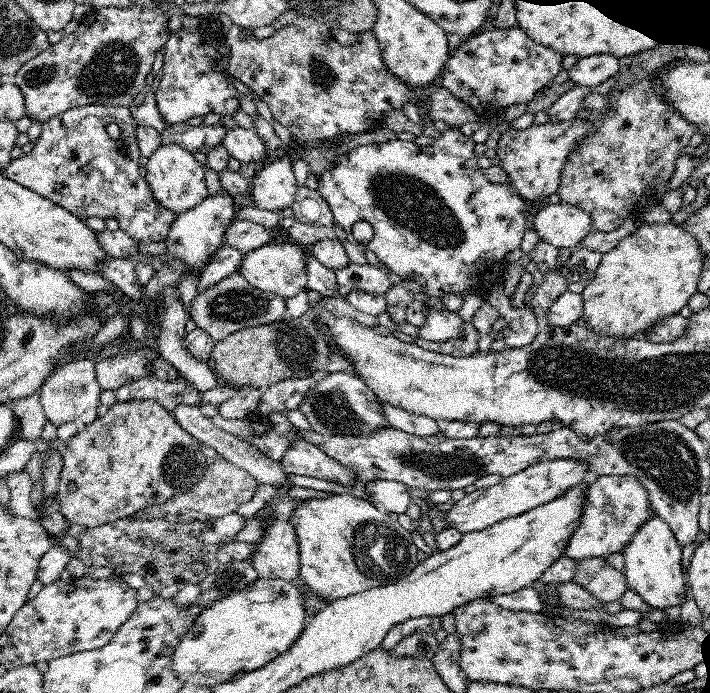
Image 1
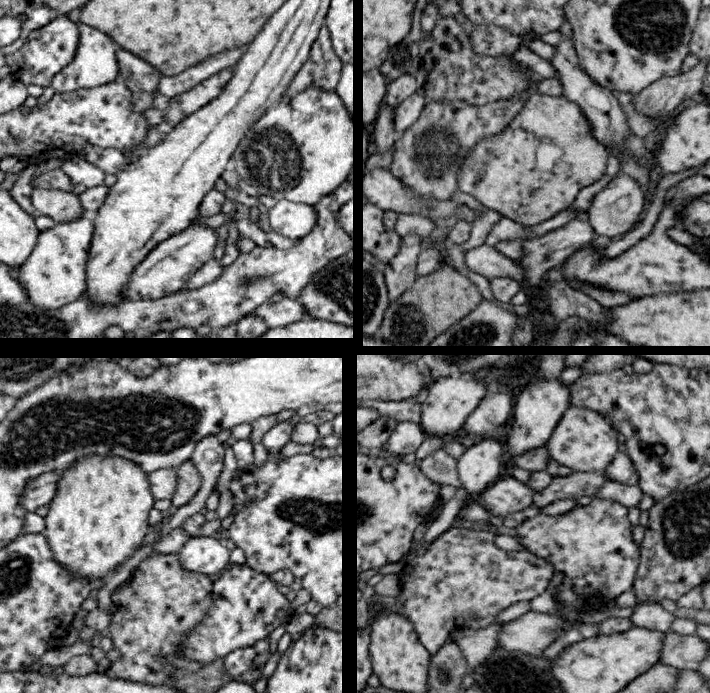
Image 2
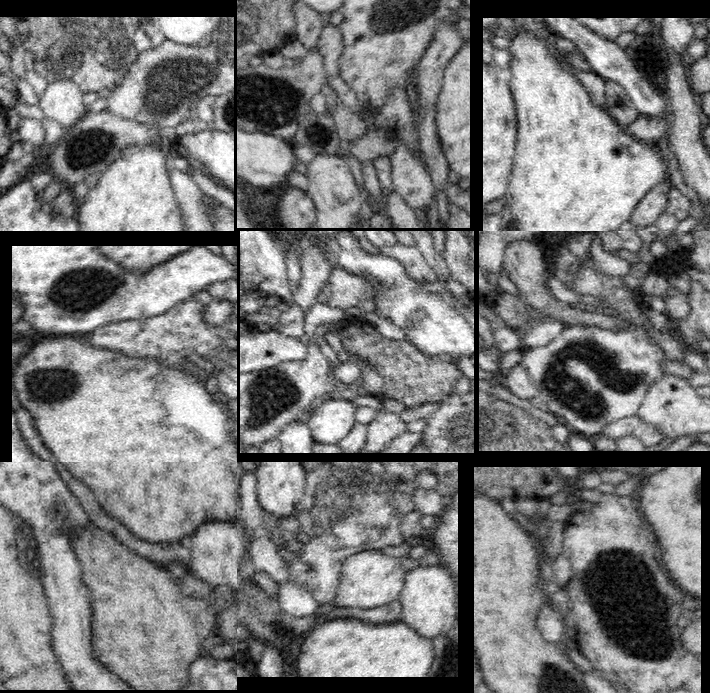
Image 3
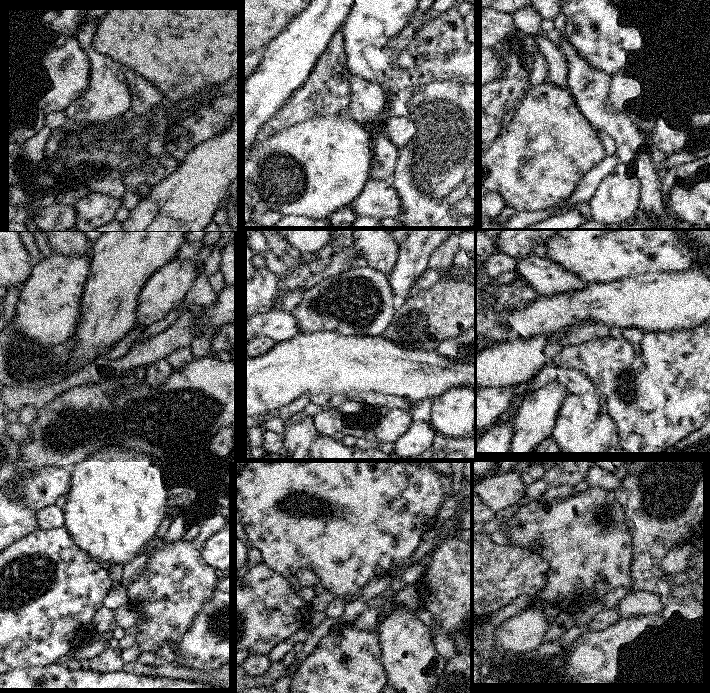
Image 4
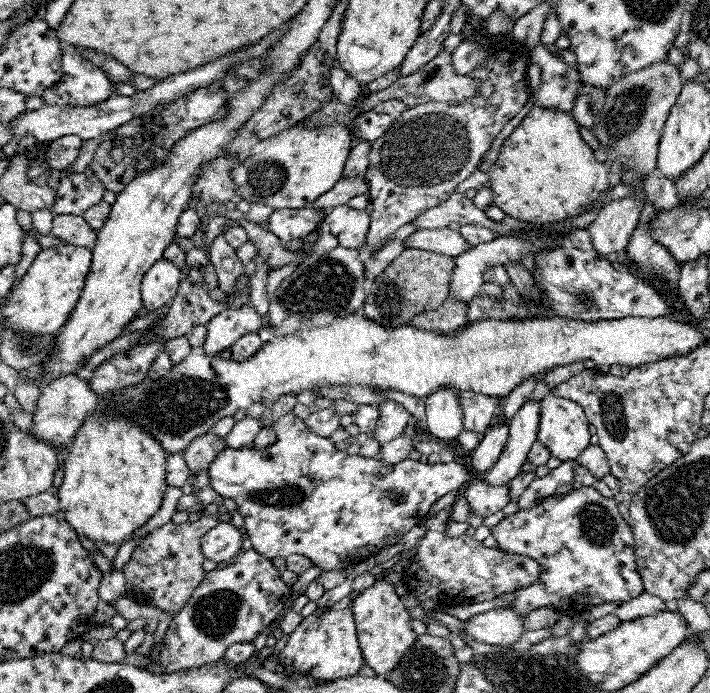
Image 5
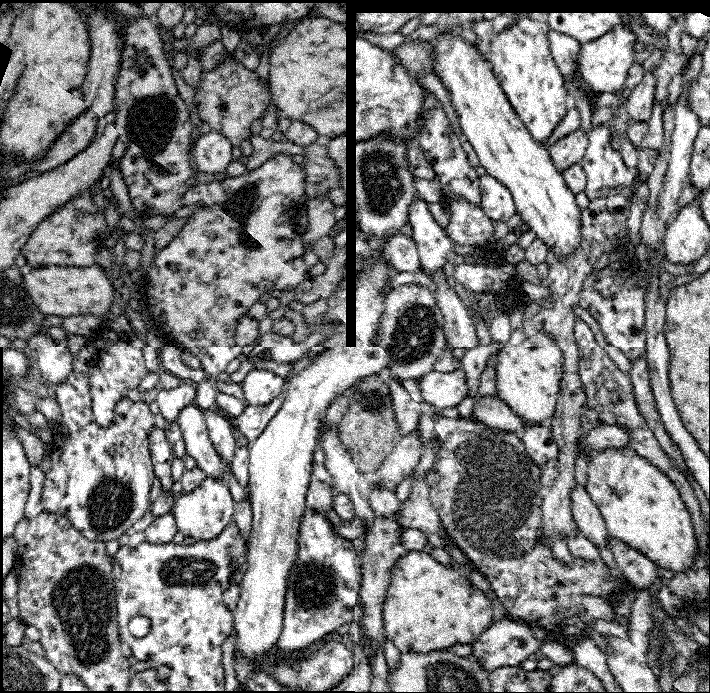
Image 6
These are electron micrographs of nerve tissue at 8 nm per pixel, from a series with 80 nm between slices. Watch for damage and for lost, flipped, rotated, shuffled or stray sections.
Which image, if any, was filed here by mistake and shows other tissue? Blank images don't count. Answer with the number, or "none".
3

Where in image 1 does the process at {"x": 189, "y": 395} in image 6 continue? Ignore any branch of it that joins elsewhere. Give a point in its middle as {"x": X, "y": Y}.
{"x": 243, "y": 145}

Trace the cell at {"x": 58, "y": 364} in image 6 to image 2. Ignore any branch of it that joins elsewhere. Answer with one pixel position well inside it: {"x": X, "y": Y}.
{"x": 527, "y": 636}

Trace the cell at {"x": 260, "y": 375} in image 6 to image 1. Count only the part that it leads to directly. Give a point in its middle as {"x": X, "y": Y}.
{"x": 281, "y": 267}

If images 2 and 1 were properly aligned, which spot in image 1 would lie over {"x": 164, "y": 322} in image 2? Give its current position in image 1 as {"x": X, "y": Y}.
{"x": 538, "y": 443}

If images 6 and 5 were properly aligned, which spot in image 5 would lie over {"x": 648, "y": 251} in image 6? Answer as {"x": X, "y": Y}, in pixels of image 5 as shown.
{"x": 121, "y": 115}

